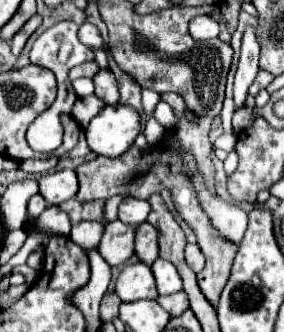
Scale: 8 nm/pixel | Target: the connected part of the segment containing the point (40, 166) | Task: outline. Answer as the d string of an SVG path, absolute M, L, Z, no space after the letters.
M51 155L51 157L45 157L45 159L25 159L19 163L19 167L25 171L25 173L45 173L45 171L51 171L55 169L59 157Z

